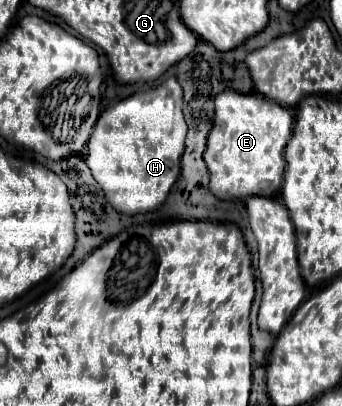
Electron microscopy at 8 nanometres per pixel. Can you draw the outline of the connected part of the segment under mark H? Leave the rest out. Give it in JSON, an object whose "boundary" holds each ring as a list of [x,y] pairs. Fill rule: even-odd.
{"boundary":[[[168,78],[160,86],[124,98],[102,112],[100,122],[96,122],[96,134],[88,142],[86,164],[118,212],[128,216],[154,212],[164,204],[172,184],[180,176],[186,132],[182,86],[176,78]]]}

